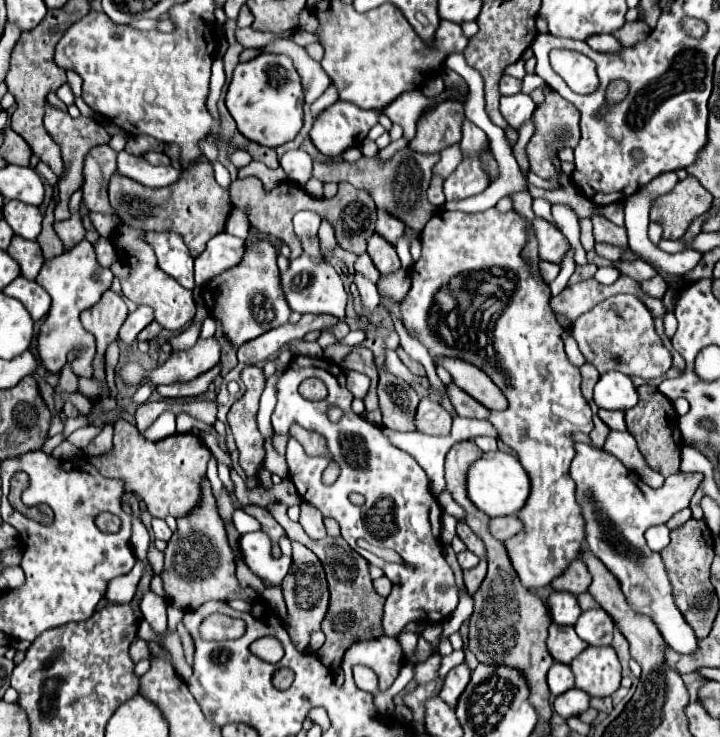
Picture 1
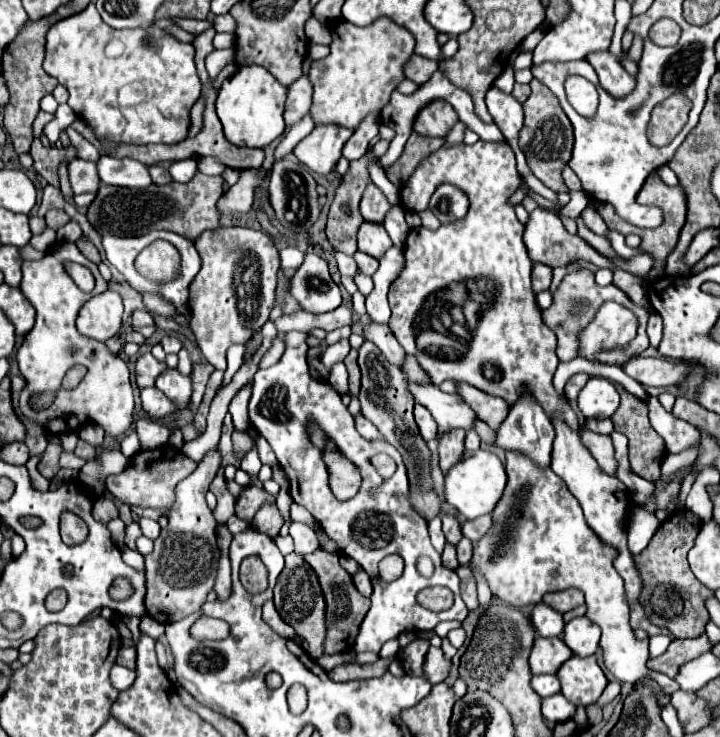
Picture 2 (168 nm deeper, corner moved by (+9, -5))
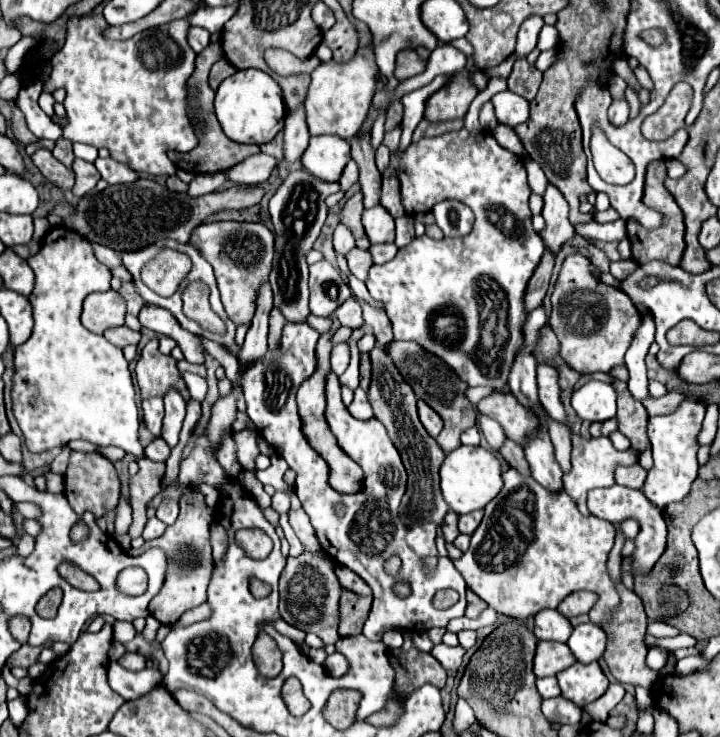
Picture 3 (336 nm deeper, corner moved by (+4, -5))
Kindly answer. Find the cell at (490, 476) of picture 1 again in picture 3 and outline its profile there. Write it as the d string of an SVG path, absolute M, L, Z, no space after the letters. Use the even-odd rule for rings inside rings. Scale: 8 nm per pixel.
M459 446L445 456L441 466L441 490L449 508L457 514L469 514L471 510L483 510L501 490L501 464L493 452L481 446Z

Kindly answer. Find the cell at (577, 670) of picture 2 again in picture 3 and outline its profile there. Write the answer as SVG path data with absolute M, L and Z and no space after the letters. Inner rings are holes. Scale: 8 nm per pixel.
M575 662L567 670L559 672L557 680L561 680L561 696L575 702L579 708L601 698L609 686L607 676L597 662Z

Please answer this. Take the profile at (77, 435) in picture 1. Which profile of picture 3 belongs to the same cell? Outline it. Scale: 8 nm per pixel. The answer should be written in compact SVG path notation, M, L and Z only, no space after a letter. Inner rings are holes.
M73 452L65 472L65 496L77 514L91 510L97 518L119 502L119 476L115 466L97 452Z

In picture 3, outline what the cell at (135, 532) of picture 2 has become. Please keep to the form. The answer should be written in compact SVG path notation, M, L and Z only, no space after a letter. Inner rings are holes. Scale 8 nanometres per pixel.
M149 458L137 460L139 472L129 478L129 488L131 488L131 508L133 508L133 524L129 528L129 536L139 538L143 532L143 526L147 522L145 510L147 504L159 494L161 488L161 478L165 474L165 464L153 462Z

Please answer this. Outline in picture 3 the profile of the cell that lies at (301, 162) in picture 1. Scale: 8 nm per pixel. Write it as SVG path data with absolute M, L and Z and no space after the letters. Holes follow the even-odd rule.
M295 170L289 172L289 176L281 182L277 192L269 200L269 214L275 226L275 258L269 280L273 288L273 304L281 310L287 322L305 322L311 314L307 288L309 270L305 254L313 248L313 242L319 236L319 230L327 218L325 198L333 192L339 192L337 182L321 182L307 170Z

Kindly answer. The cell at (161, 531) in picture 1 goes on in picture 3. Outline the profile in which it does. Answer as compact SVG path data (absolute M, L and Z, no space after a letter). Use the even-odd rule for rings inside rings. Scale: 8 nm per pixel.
M149 518L147 524L145 524L145 530L143 530L143 538L145 540L153 540L157 536L161 536L165 532L165 524L159 520L159 518Z

